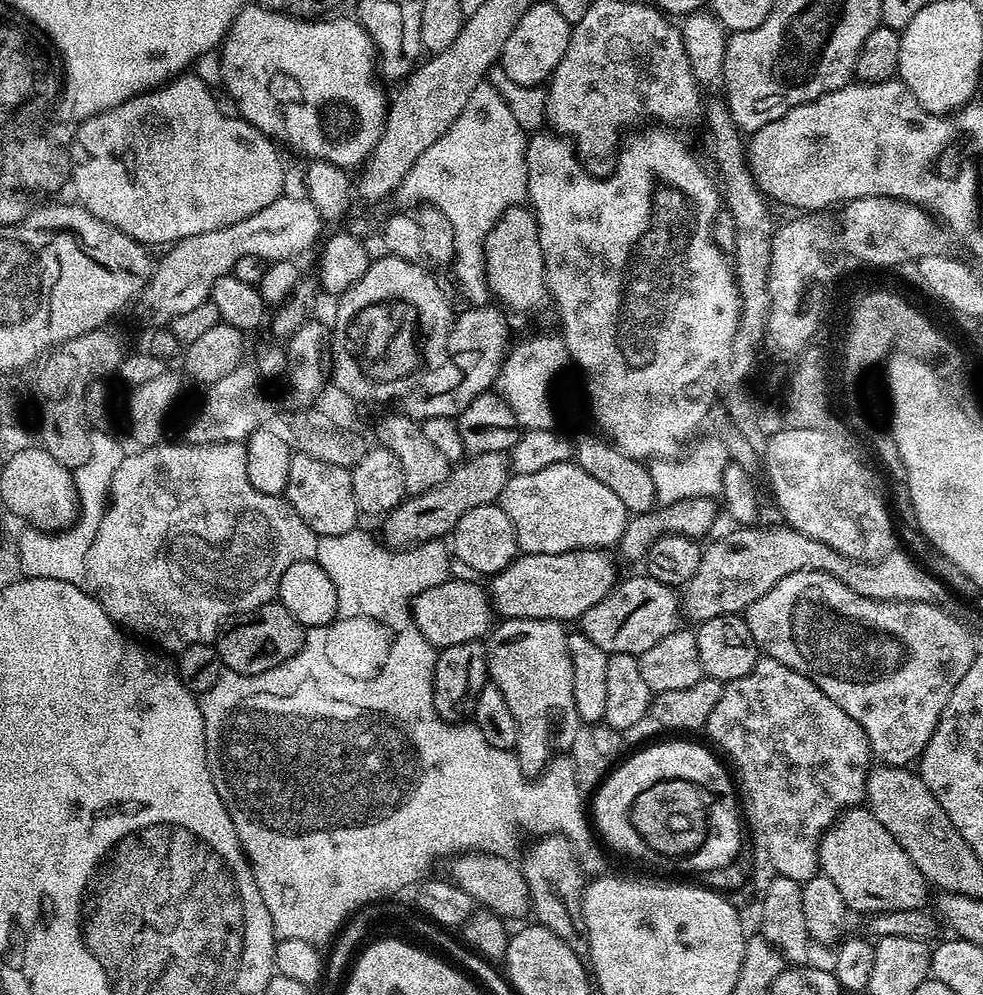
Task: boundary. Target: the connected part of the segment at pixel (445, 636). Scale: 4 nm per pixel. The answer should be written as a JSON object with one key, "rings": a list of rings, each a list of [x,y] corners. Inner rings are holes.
{"rings":[[[449,578],[430,590],[412,597],[412,620],[422,634],[439,650],[446,646],[458,646],[458,642],[479,640],[489,635],[493,627],[494,609],[487,591],[484,592],[472,580]]]}

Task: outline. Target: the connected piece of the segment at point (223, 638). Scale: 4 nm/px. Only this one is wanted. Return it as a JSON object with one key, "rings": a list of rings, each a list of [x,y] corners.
{"rings":[[[278,602],[263,604],[253,612],[243,612],[234,616],[220,629],[219,636],[214,641],[214,647],[220,656],[220,663],[229,672],[236,672],[239,676],[257,676],[266,670],[274,670],[282,662],[294,658],[298,650],[304,645],[305,629]]]}

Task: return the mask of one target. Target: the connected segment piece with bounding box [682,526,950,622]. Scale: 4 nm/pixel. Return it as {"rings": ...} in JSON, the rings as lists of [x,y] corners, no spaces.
{"rings":[[[736,526],[731,530],[733,532],[718,537],[709,548],[701,551],[694,578],[683,585],[682,612],[687,619],[689,616],[695,622],[703,622],[710,618],[743,613],[779,580],[786,578],[786,574],[807,568],[838,578],[842,586],[850,586],[850,590],[854,590],[854,594],[862,594],[862,598],[940,604],[950,596],[944,581],[933,576],[907,551],[895,550],[883,560],[868,563],[847,557],[825,542],[816,541],[789,526]]]}

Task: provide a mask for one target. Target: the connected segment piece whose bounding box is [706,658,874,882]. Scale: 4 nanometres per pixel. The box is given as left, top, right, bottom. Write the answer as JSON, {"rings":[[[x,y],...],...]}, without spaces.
{"rings":[[[761,658],[756,661],[754,670],[750,670],[748,676],[729,680],[724,684],[722,698],[719,700],[718,706],[714,706],[714,711],[711,712],[708,719],[706,735],[732,759],[731,767],[734,769],[734,776],[738,781],[738,792],[742,797],[742,812],[746,817],[747,831],[749,828],[756,835],[755,843],[770,853],[770,862],[774,862],[776,875],[801,882],[814,878],[820,867],[820,840],[824,837],[824,831],[849,808],[863,805],[866,800],[864,791],[868,773],[874,764],[874,757],[862,726],[858,726],[858,722],[854,722],[854,718],[850,718],[850,714],[846,714],[846,710],[842,710],[842,706],[838,706],[838,702],[826,698],[826,694],[822,694],[822,690],[818,690],[818,686],[814,686],[814,682],[810,682],[810,678],[790,670],[790,666],[782,666],[782,662]]]}

